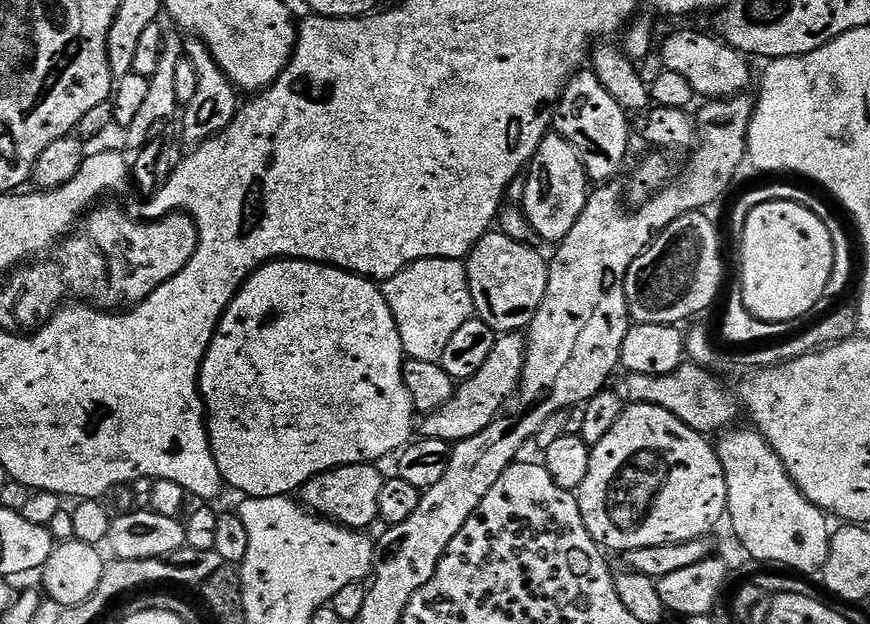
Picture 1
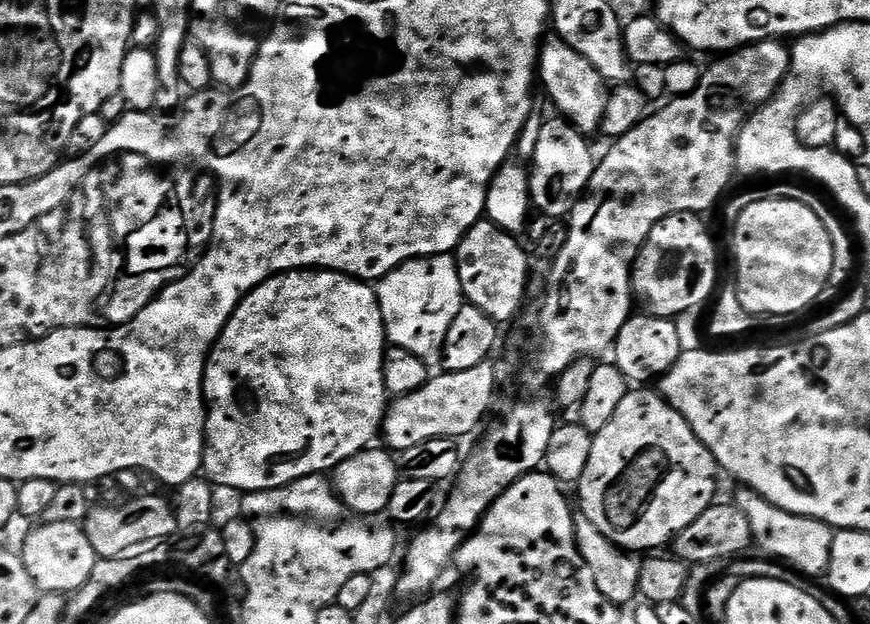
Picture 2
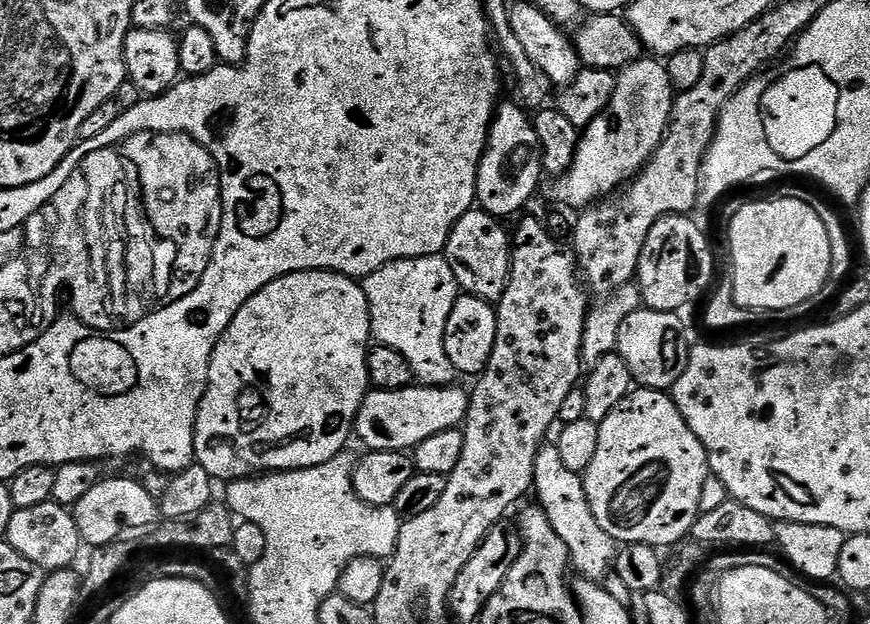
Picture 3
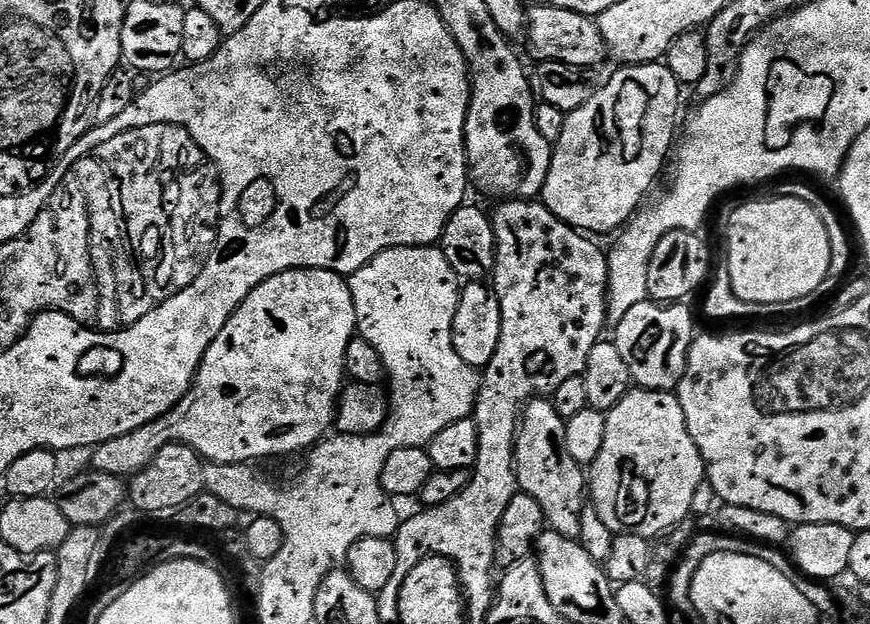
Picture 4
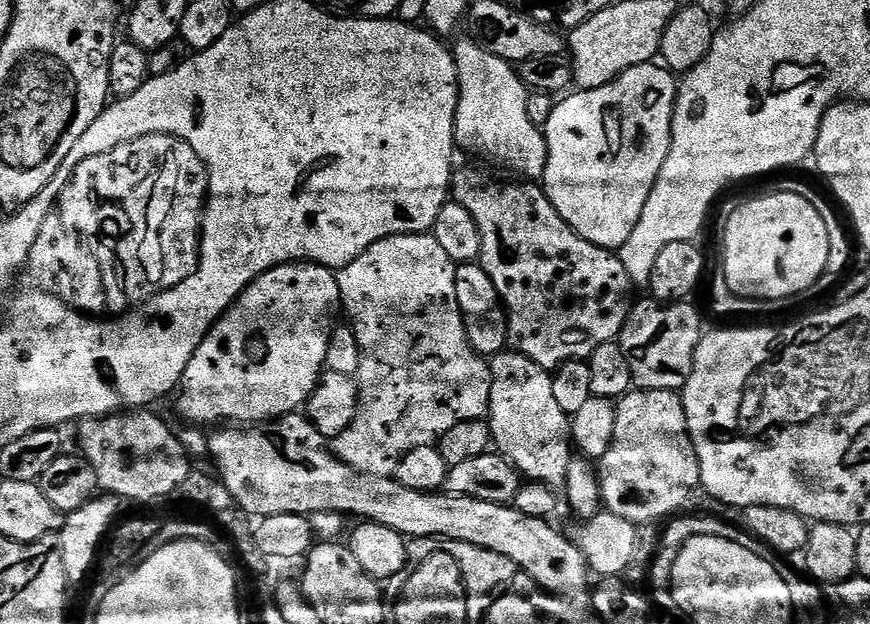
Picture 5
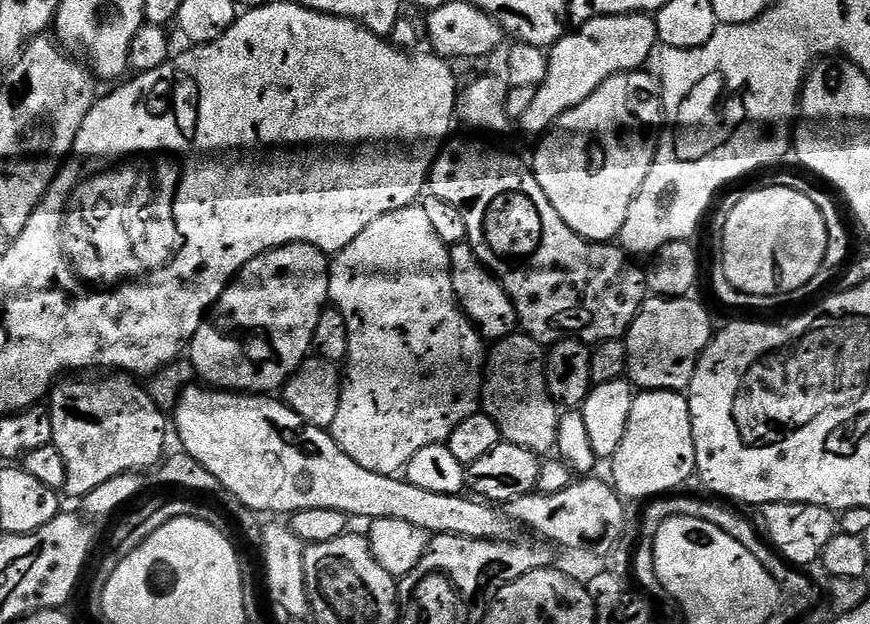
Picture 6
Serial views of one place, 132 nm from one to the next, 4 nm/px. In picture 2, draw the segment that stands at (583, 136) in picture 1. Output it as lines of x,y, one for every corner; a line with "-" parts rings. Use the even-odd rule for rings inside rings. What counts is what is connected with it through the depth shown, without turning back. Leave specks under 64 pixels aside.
548,38
540,45
540,59
538,61
538,80
544,83
552,104
557,108
559,115
573,124
577,130
585,134
600,132
602,114
606,110
609,93
606,91
606,81
570,46
559,38

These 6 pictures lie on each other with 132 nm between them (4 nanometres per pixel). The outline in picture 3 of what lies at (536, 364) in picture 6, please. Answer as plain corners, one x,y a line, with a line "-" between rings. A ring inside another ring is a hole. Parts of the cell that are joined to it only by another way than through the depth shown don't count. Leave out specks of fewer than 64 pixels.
545,443
544,447
536,456
534,464
534,478
532,479
532,487
534,496
537,496
539,507
543,508
544,513
550,518
550,522
554,526
554,530
558,534
558,538
562,538
562,542
566,542
566,550
568,558
573,569
580,571
579,575
586,580
603,581
604,575
613,571
618,553
618,542
614,538
610,538
610,534
606,534
606,530
602,530
602,526
598,526
598,518
594,518
594,510
590,510
590,502
586,498
586,490
584,489
583,475
574,470
566,470
566,465
562,462
562,454
558,454
555,443

